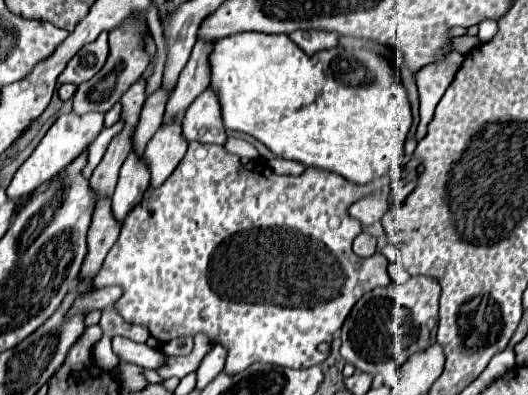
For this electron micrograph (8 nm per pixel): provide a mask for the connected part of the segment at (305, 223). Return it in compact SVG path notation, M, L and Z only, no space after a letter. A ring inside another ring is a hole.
M191 142L185 158L175 168L171 178L161 188L157 188L153 192L147 190L141 204L137 204L131 210L131 214L125 218L119 240L113 244L99 274L93 278L93 286L123 286L121 298L113 304L115 310L125 318L125 322L145 326L159 344L167 344L173 338L181 338L181 336L207 334L213 344L221 344L227 350L227 362L225 362L225 370L223 370L225 374L239 374L255 362L267 362L267 364L287 366L287 368L309 368L309 366L321 364L327 356L317 350L317 344L332 342L334 336L341 329L343 320L347 318L349 310L355 306L355 302L365 292L369 292L377 286L389 286L389 282L391 282L391 276L387 270L389 260L381 252L375 252L371 258L359 258L351 250L353 238L363 228L361 228L359 220L355 220L347 214L347 210L353 202L361 200L363 196L373 194L381 186L383 186L383 178L373 180L369 184L353 184L351 180L347 180L339 174L319 170L319 168L307 168L301 176L279 176L267 164L263 164L259 160L241 162L239 156L227 154L223 150L223 146Z

